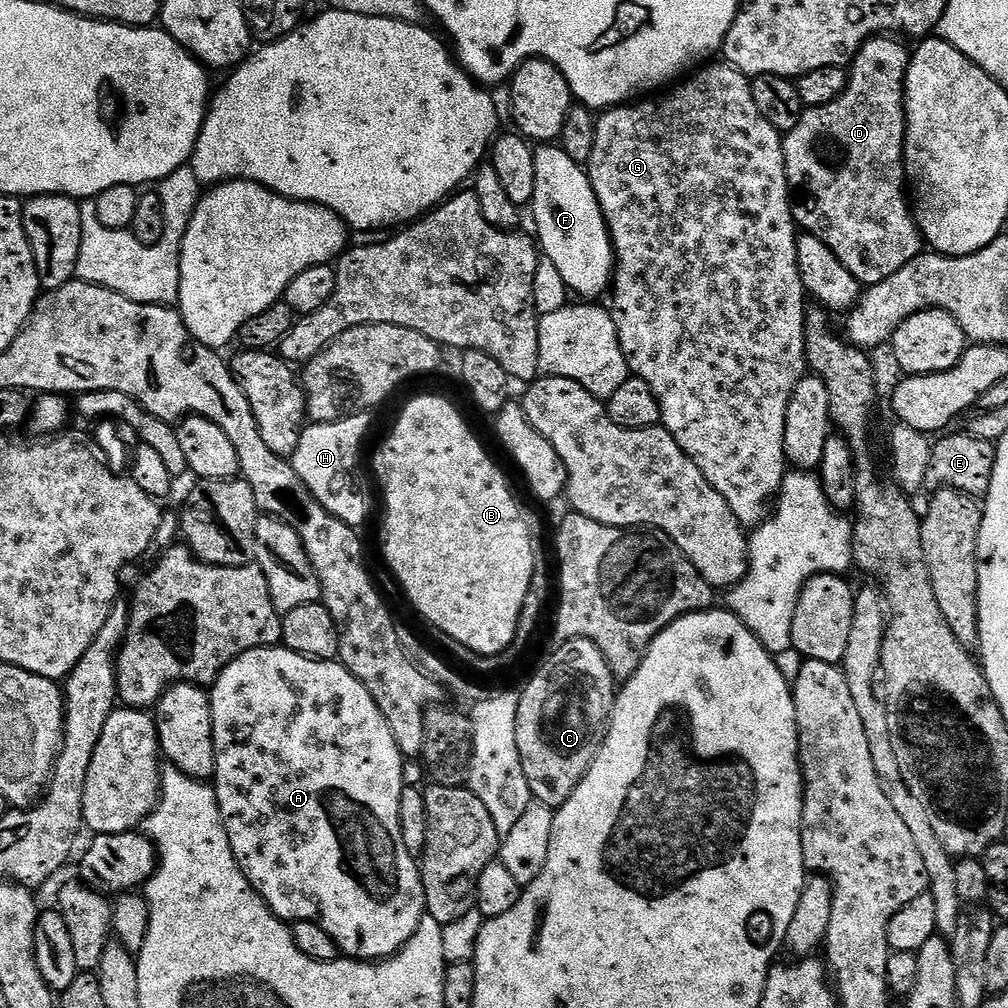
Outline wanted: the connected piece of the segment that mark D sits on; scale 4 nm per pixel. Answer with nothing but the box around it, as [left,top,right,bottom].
[784,34,922,286]

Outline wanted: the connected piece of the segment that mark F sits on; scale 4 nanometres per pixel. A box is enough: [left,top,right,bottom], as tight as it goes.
[530,143,614,298]

